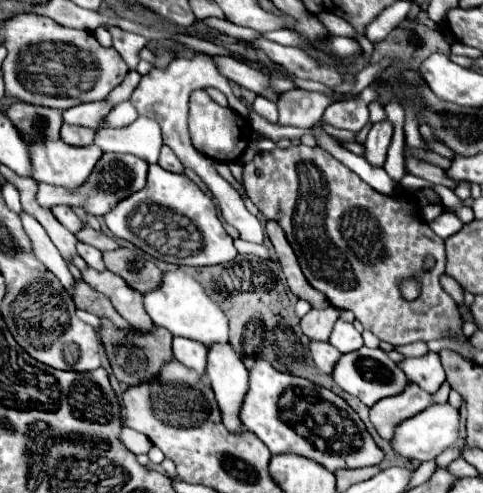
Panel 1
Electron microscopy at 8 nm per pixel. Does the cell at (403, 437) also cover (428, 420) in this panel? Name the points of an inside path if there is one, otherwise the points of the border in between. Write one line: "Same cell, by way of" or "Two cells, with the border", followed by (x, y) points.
Same cell, by way of (415, 432)

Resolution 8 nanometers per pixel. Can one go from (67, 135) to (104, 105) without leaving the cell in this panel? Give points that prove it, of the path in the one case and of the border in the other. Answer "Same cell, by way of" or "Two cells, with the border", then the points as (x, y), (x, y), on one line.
Two cells, with the border (64, 122), (71, 125), (88, 127), (89, 129), (92, 129), (94, 132), (96, 132)

